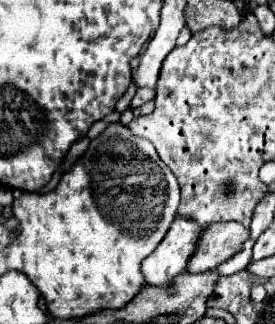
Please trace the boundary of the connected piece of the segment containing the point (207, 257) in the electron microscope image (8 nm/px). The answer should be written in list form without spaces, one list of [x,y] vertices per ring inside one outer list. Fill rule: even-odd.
[[[227,221],[227,223],[211,223],[207,229],[207,235],[199,241],[199,249],[191,257],[187,271],[189,273],[205,273],[219,267],[219,263],[225,263],[231,259],[231,255],[237,255],[239,249],[243,249],[243,243],[249,239],[249,229],[241,223]]]

